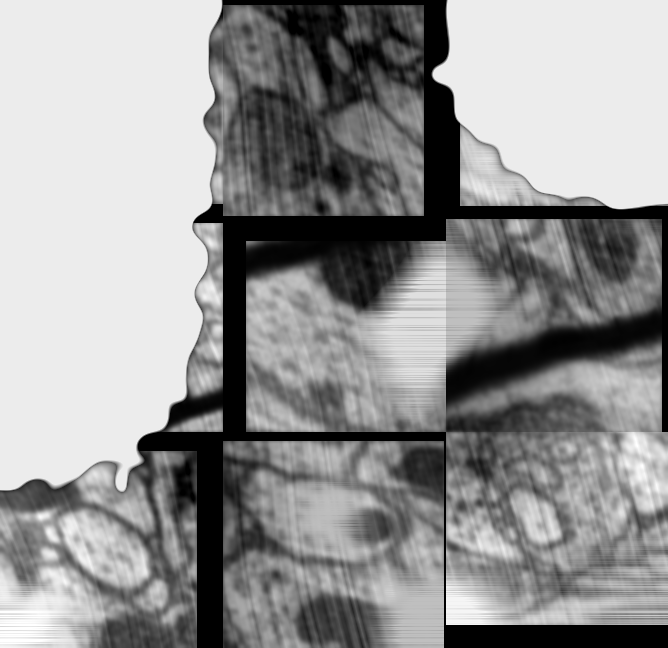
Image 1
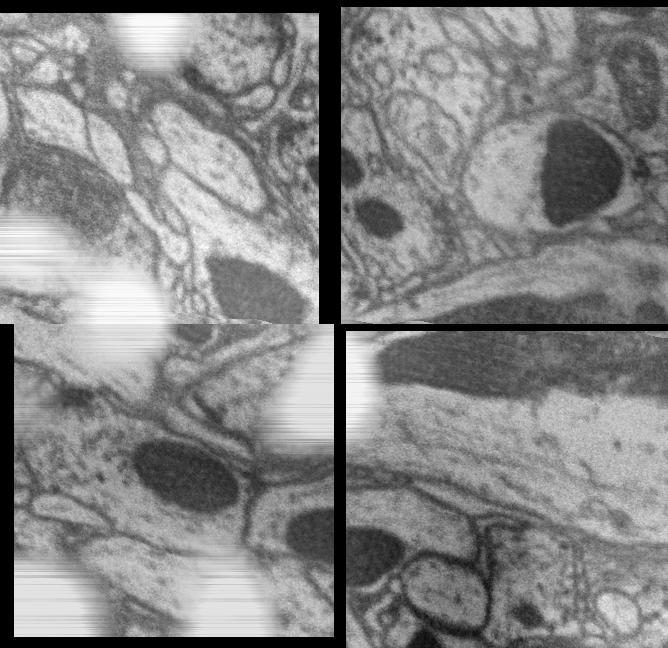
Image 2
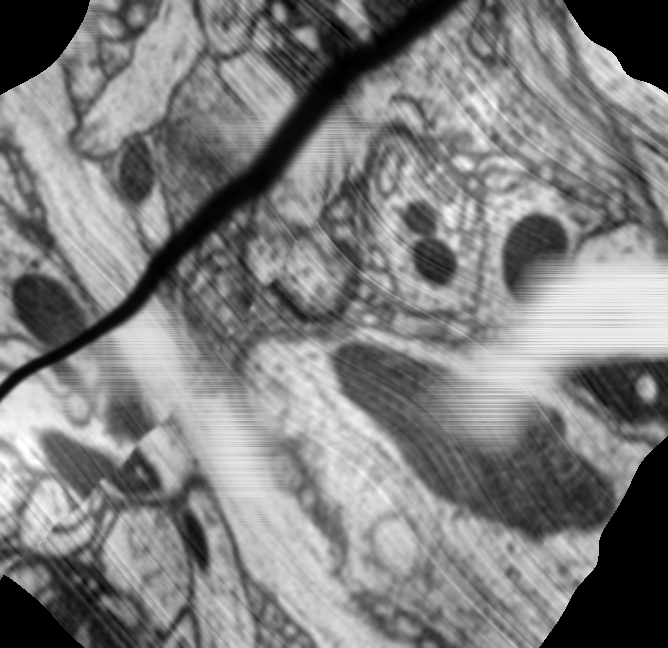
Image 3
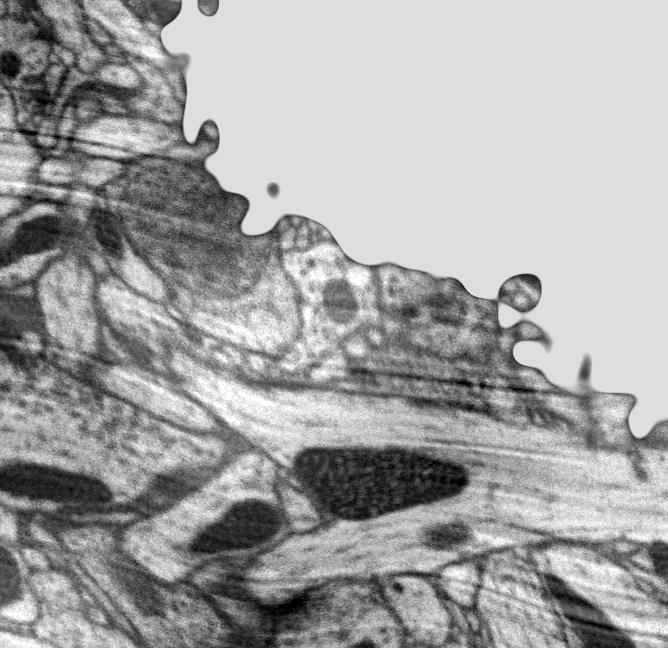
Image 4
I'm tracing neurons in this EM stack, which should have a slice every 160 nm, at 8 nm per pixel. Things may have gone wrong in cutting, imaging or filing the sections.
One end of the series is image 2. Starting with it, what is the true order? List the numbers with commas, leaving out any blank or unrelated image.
2, 1, 3, 4

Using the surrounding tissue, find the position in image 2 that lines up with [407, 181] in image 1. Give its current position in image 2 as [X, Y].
[201, 230]

